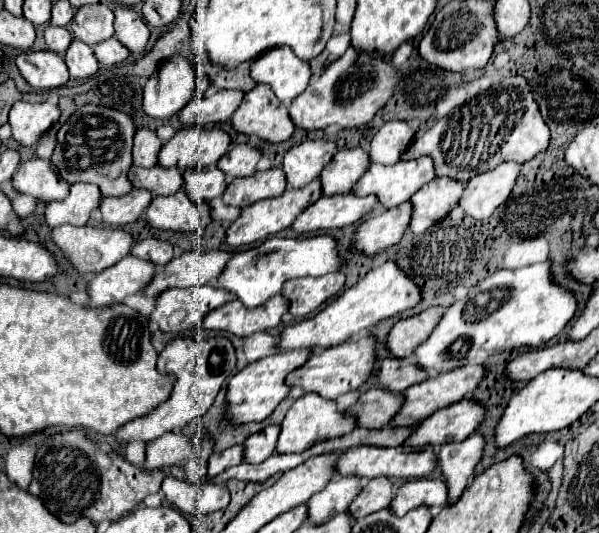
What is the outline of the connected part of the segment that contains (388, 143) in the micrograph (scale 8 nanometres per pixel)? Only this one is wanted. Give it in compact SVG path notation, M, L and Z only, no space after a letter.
M390 120L386 122L370 140L368 158L370 164L396 164L402 152L412 142L416 130L410 128L406 122Z

